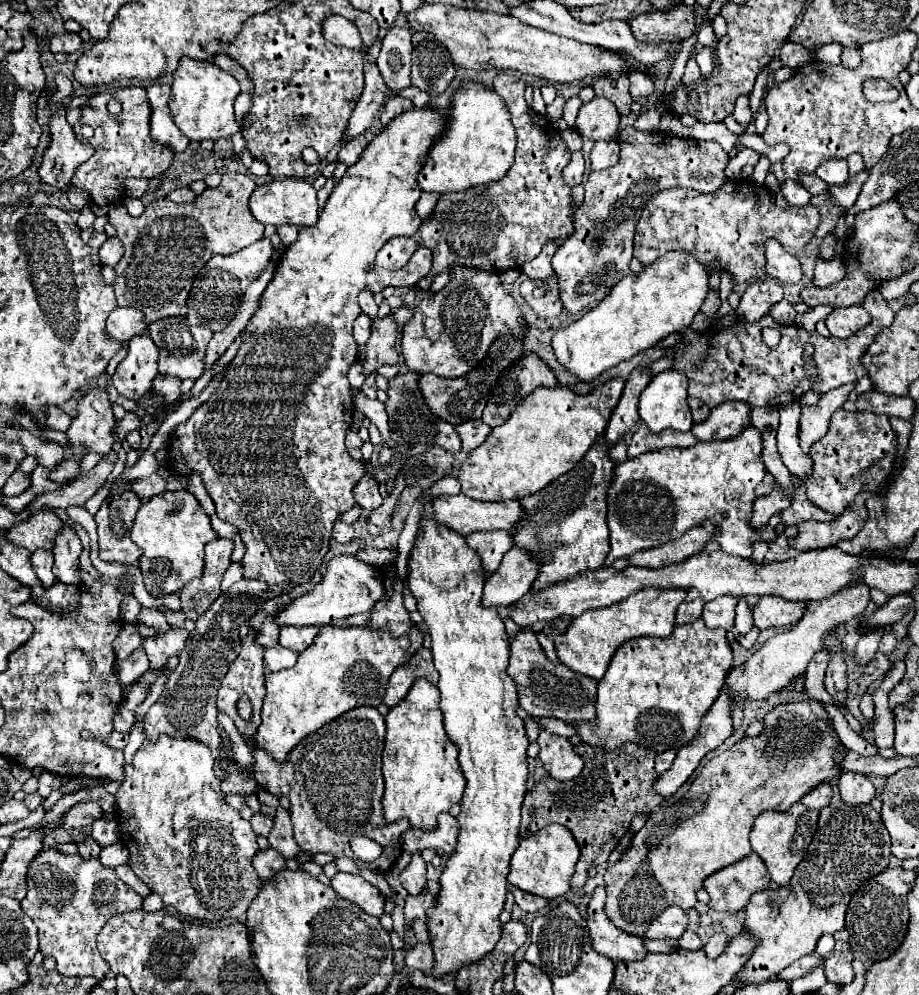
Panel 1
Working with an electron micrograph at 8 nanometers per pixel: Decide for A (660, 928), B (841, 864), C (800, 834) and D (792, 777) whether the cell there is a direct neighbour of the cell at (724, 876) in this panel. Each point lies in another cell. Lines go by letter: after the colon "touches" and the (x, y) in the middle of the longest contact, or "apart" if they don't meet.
A: apart
B: touches (754, 893)
C: touches (765, 866)
D: touches (724, 867)

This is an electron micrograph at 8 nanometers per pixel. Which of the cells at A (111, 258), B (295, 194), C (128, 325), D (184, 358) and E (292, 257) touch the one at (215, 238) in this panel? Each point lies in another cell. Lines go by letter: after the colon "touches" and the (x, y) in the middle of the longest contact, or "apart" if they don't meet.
A: touches (123, 249)
B: touches (250, 210)
C: touches (137, 309)
D: touches (166, 317)
E: apart

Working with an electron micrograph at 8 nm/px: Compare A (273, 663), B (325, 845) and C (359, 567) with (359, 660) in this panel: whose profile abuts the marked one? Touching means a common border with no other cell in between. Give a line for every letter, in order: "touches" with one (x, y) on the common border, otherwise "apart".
A: touches (285, 668)
B: touches (309, 734)
C: touches (331, 624)

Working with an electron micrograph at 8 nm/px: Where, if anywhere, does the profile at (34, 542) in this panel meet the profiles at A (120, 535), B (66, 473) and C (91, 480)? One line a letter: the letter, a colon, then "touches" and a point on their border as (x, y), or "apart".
A: apart
B: apart
C: touches (40, 510)

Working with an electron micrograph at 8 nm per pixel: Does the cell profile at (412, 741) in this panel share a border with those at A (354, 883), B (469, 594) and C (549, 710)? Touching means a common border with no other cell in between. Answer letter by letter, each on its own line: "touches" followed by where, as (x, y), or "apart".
A: apart
B: touches (452, 742)
C: apart

